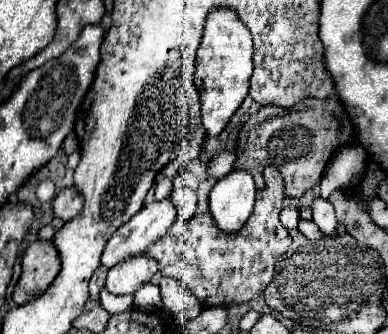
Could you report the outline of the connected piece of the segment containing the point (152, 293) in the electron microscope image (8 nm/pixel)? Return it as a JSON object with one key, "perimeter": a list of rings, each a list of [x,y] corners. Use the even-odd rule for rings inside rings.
{"perimeter":[[[151,282],[143,284],[143,288],[139,288],[139,292],[135,294],[135,308],[141,312],[161,312],[163,302],[161,302],[159,288]]]}

